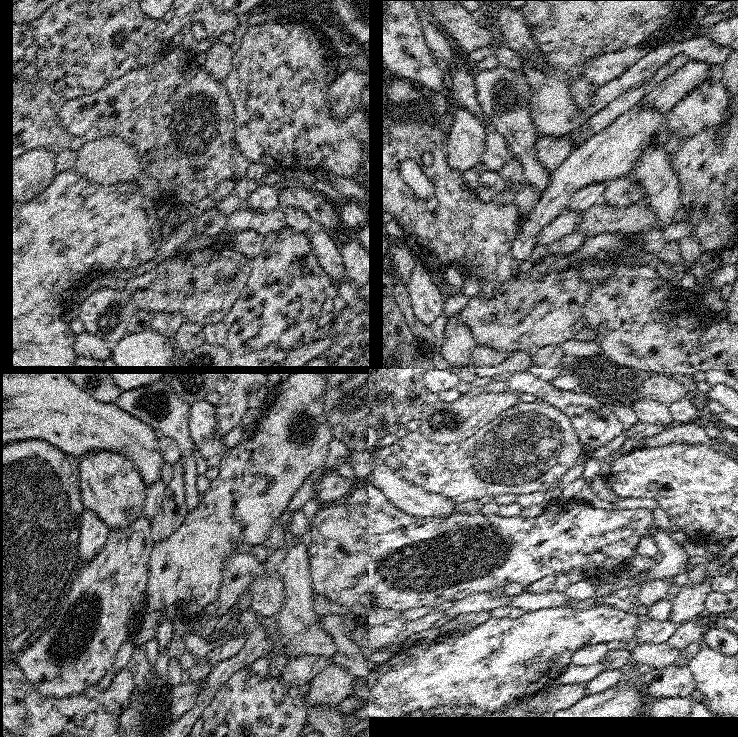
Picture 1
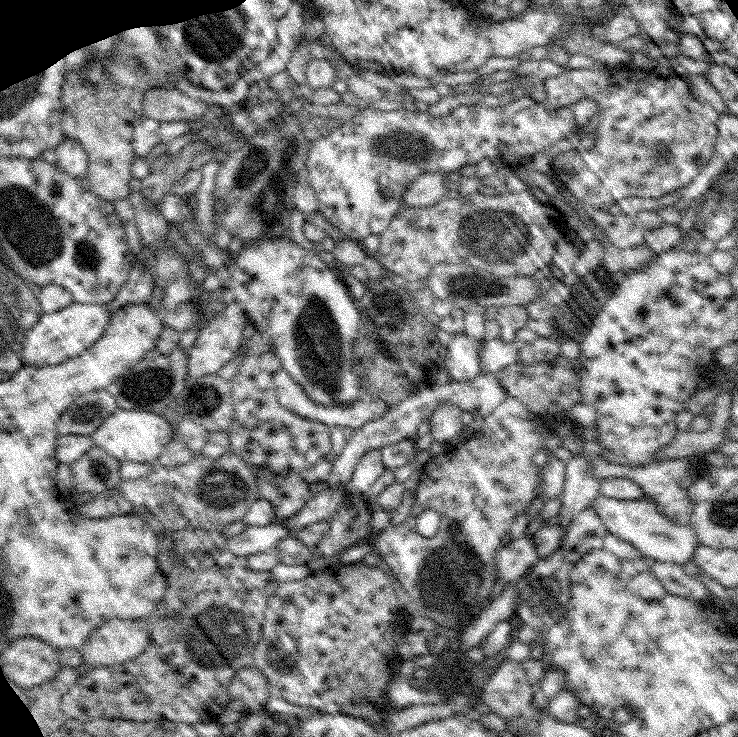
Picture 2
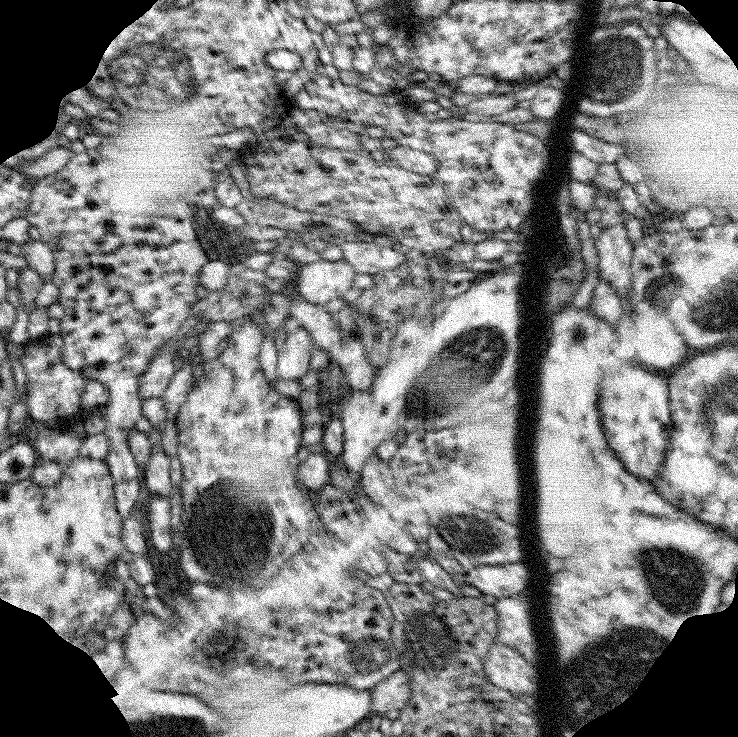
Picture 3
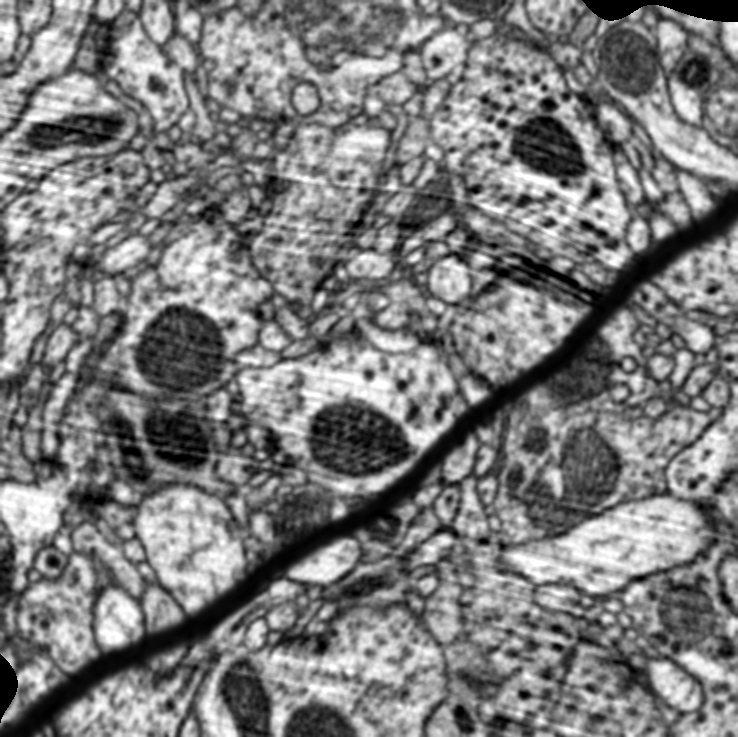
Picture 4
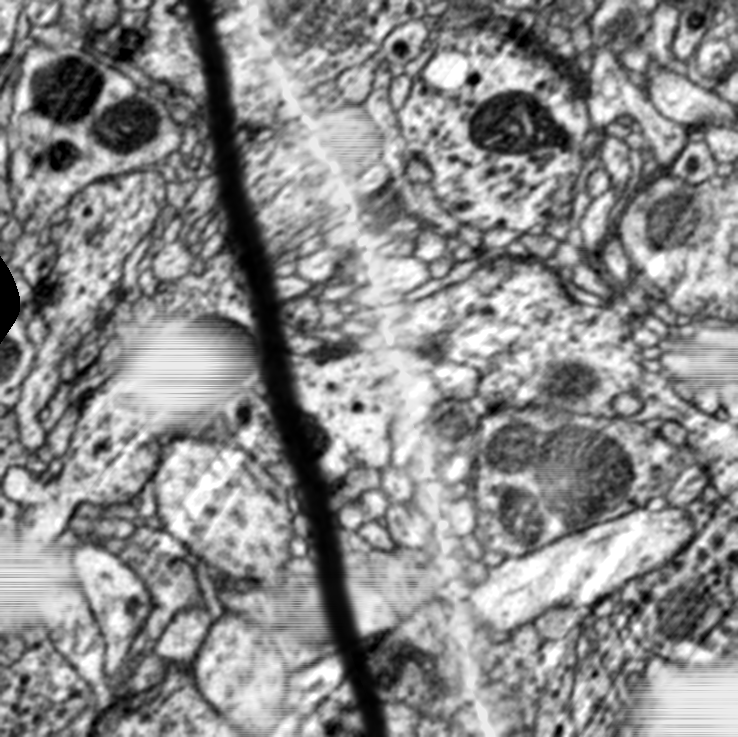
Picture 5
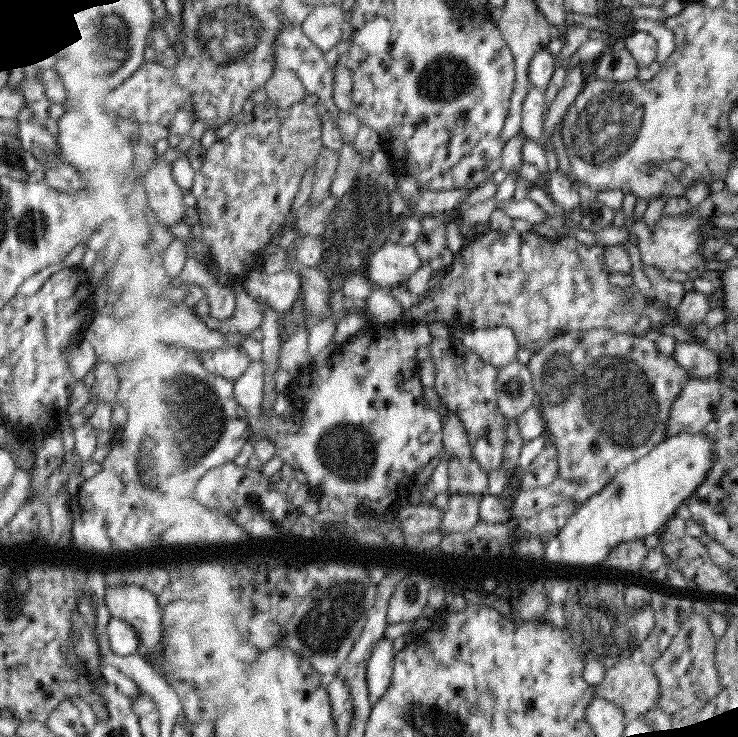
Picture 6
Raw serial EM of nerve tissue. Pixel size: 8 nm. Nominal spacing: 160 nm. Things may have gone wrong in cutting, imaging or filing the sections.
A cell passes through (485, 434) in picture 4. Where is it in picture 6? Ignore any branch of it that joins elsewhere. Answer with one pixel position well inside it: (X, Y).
(515, 386)

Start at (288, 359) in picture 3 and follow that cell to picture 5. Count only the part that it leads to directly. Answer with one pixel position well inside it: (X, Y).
(395, 275)

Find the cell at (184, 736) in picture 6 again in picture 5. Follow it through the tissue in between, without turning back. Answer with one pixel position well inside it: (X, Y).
(120, 599)

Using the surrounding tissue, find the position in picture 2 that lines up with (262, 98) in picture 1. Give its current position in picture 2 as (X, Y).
(295, 642)

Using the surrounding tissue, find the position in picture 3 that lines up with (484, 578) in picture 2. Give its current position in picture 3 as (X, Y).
(194, 527)

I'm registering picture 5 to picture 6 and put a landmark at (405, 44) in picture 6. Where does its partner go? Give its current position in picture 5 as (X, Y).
(476, 80)

